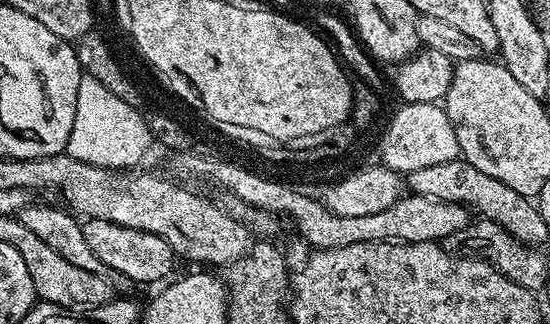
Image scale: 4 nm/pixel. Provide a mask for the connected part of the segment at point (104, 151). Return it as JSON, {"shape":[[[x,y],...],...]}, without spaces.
{"shape":[[[81,74],[74,109],[74,129],[70,129],[66,153],[78,161],[99,167],[135,168],[135,163],[154,147],[151,129],[145,116],[140,114],[137,108],[126,105],[122,97],[114,97],[114,93],[110,93],[102,81],[94,81],[94,77]]]}

